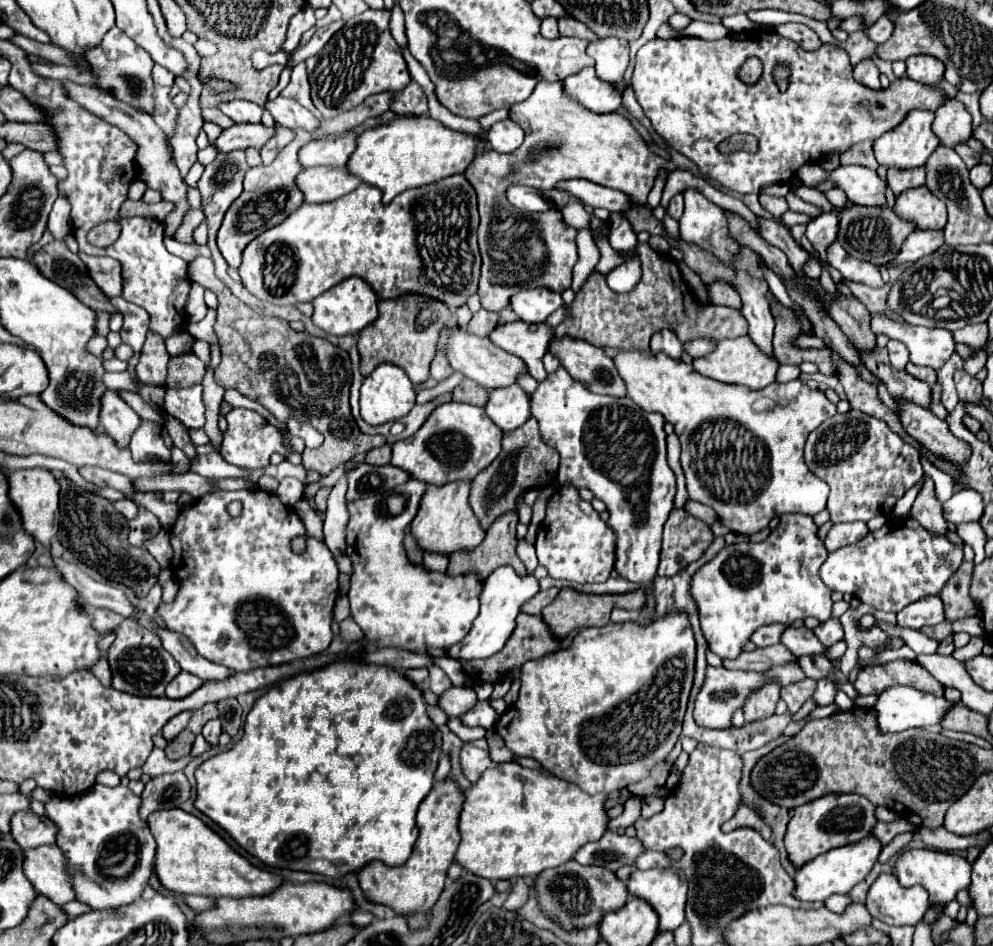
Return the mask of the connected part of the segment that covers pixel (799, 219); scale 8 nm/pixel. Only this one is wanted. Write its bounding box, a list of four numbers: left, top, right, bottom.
[781,211,811,227]

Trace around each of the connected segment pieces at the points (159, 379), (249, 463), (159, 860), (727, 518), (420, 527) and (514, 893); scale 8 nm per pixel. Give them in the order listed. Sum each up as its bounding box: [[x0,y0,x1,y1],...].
[[137,333,169,387],[219,409,285,469],[149,809,285,897],[613,351,837,535],[411,481,485,555],[503,879,529,911]]

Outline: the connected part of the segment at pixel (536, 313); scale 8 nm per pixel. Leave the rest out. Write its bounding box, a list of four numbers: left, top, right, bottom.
[511,287,563,323]

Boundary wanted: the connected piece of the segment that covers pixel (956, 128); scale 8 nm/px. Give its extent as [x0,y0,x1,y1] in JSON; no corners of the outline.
[933,99,971,147]

